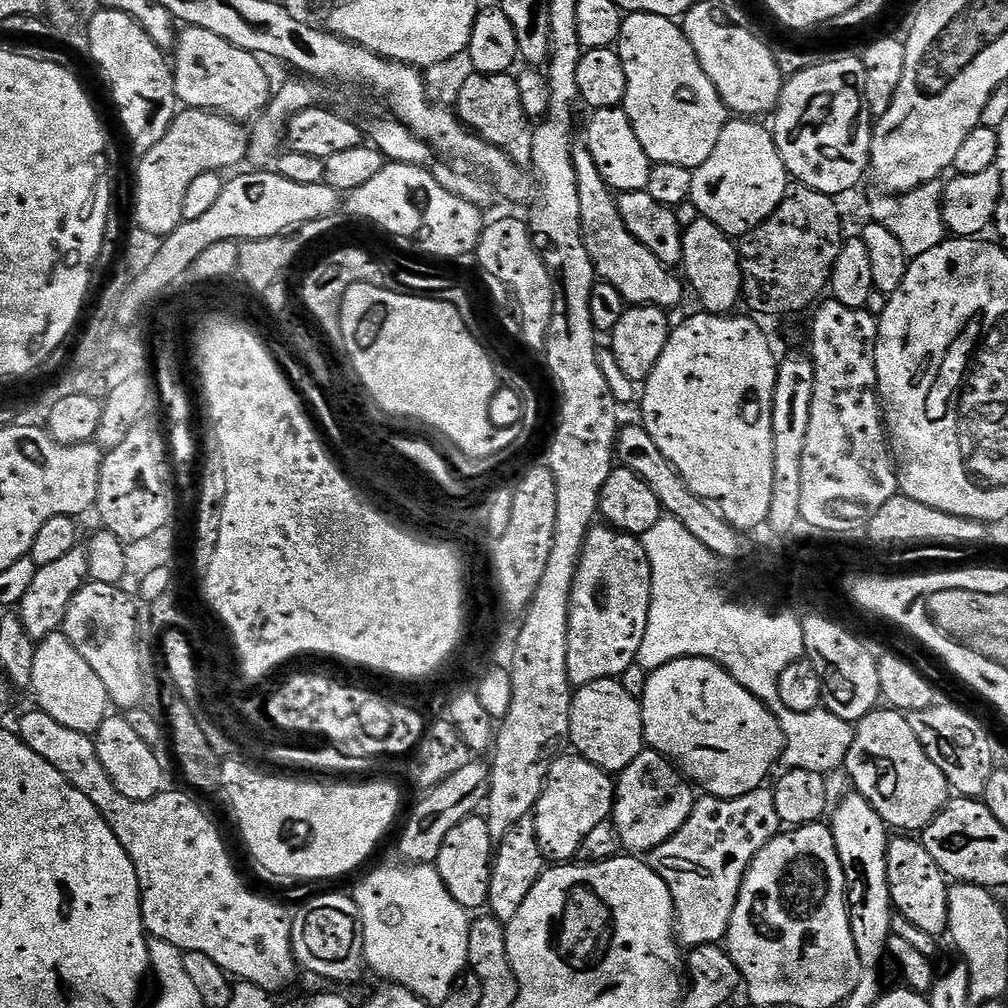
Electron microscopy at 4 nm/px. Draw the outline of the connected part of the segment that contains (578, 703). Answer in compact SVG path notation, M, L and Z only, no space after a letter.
M619 679L599 680L586 686L576 688L570 710L571 747L584 759L609 774L619 774L623 768L630 766L634 758L643 752L644 723L640 713L640 700L626 694Z

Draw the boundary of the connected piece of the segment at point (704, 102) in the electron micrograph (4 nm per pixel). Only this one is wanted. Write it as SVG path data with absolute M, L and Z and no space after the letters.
M633 12L624 16L618 51L626 70L626 98L622 107L630 118L634 134L638 134L638 142L642 142L642 150L646 150L648 159L653 164L686 166L693 170L702 166L702 162L710 158L714 146L718 146L718 134L722 134L730 113L724 107L714 82L710 82L706 70L702 70L694 54L694 46L690 46L683 27L667 16Z

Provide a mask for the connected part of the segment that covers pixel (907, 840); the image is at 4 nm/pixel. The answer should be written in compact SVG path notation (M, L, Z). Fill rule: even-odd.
M900 834L888 842L888 881L892 907L918 930L937 938L948 930L948 890L950 880L919 839Z

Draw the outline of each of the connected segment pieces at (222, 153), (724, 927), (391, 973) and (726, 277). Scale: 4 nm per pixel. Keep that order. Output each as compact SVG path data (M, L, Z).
M201 108L177 111L172 125L159 143L142 157L136 168L136 221L135 227L149 237L163 238L172 233L185 220L182 205L186 190L194 178L207 172L223 173L224 168L244 164L248 158L248 132L243 123L207 112Z
M761 786L750 794L729 800L704 794L690 810L690 818L686 818L682 830L662 842L662 846L653 852L647 853L646 863L654 870L654 874L658 874L658 878L662 878L662 882L666 882L670 890L676 911L676 934L681 945L689 949L700 948L704 944L720 944L727 937L730 918L734 914L736 899L750 862L758 850L762 850L762 846L766 846L766 842L770 842L781 831L782 825L778 810L774 810L771 787Z
M431 864L380 868L354 893L360 911L366 964L384 982L401 984L420 1000L439 1006L468 968L469 913L446 890L446 882Z
M696 218L692 225L683 229L680 238L680 264L683 279L686 281L687 287L696 291L696 296L700 299L699 307L705 312L714 312L717 314L728 314L733 311L732 308L736 303L741 303L742 289L744 279L740 273L740 254L737 245L734 243L733 237L728 236L718 226L714 226L714 222L703 218Z

